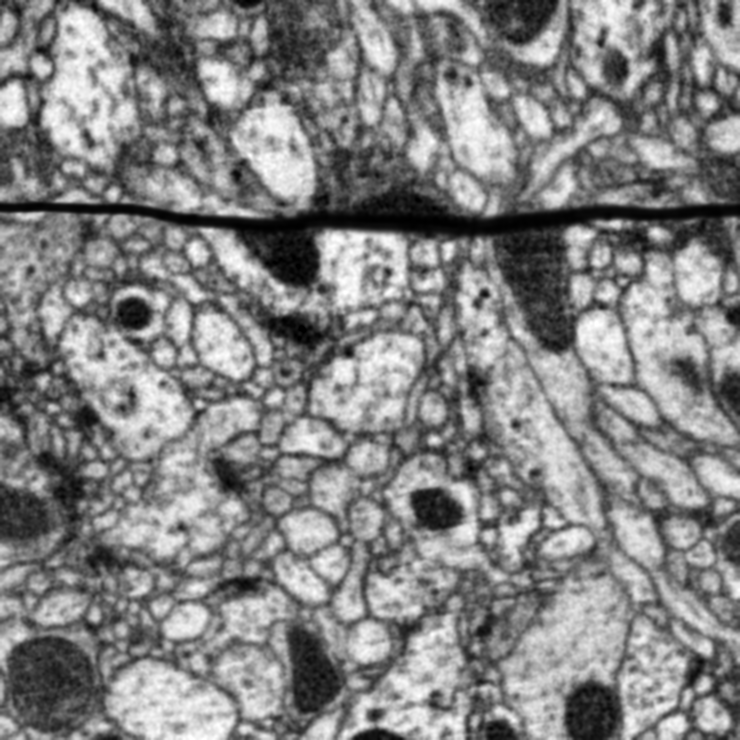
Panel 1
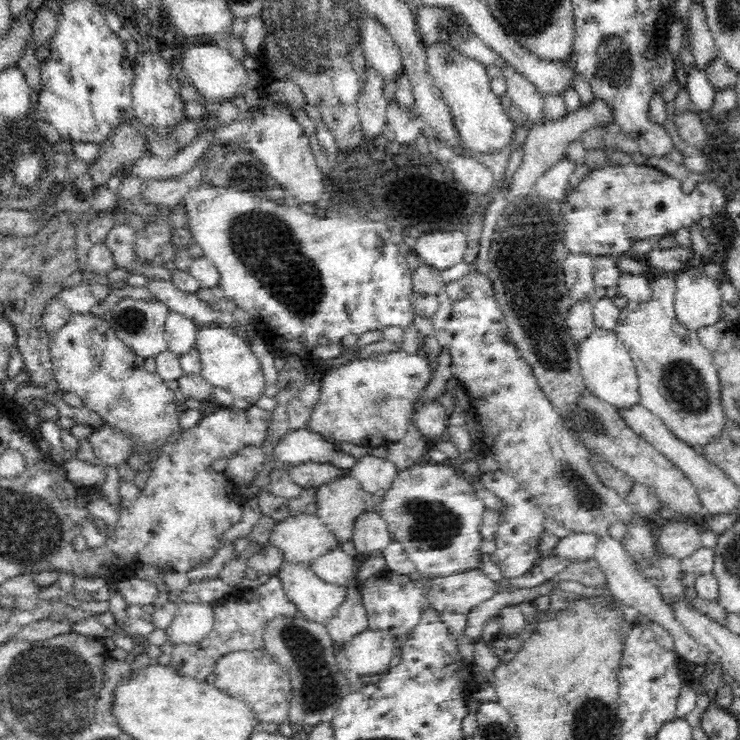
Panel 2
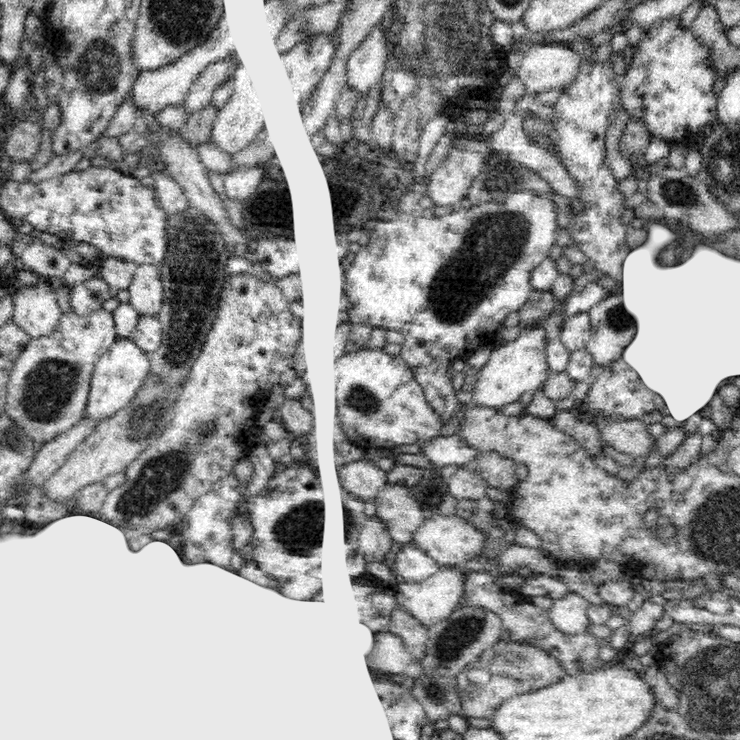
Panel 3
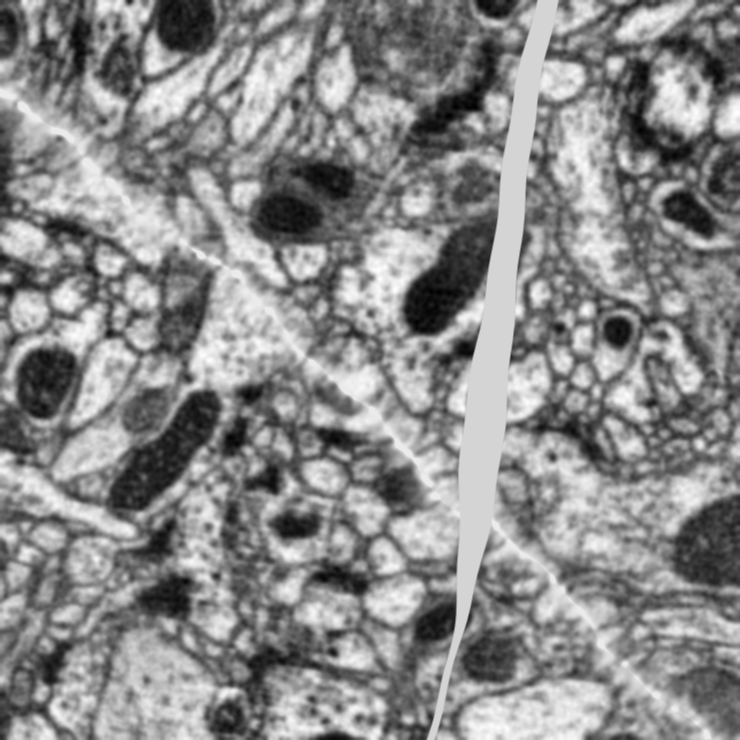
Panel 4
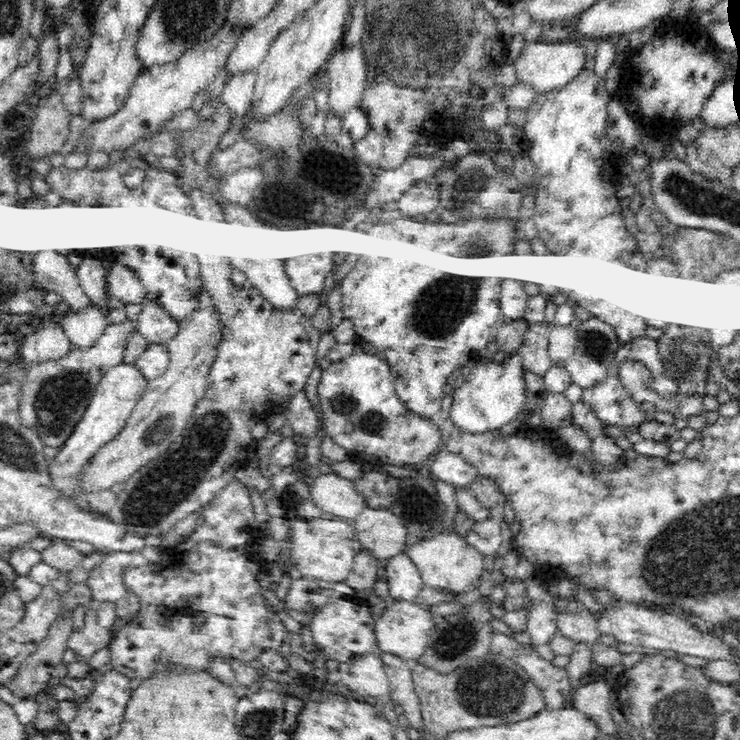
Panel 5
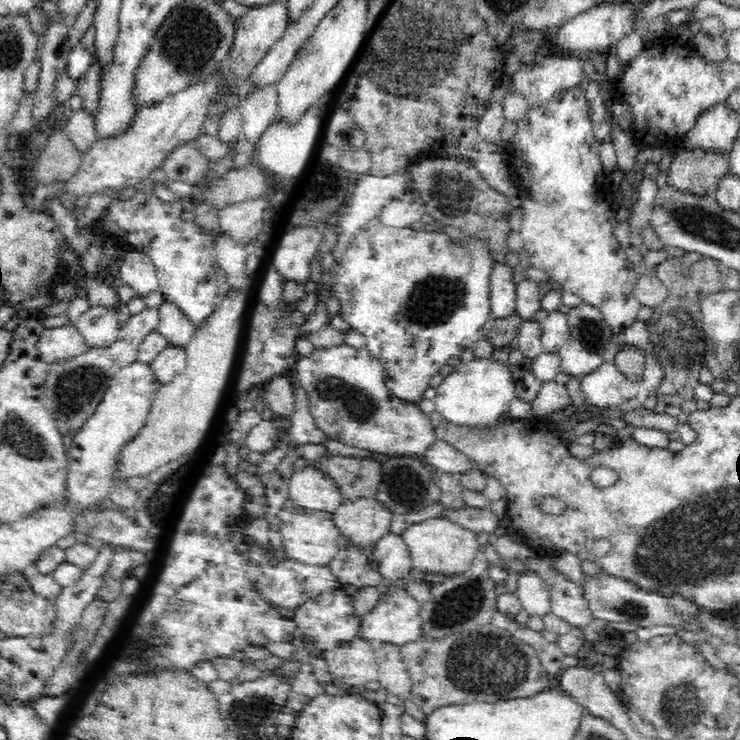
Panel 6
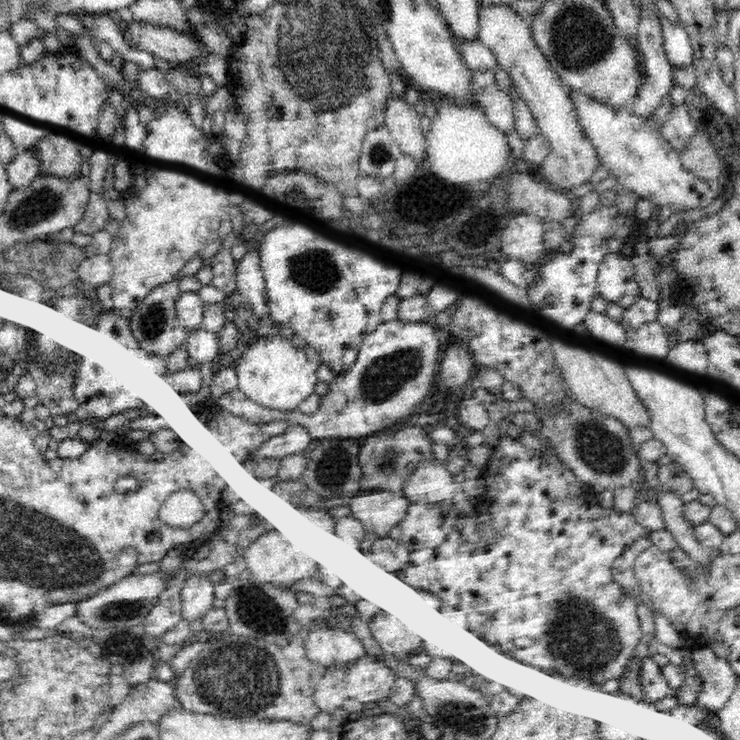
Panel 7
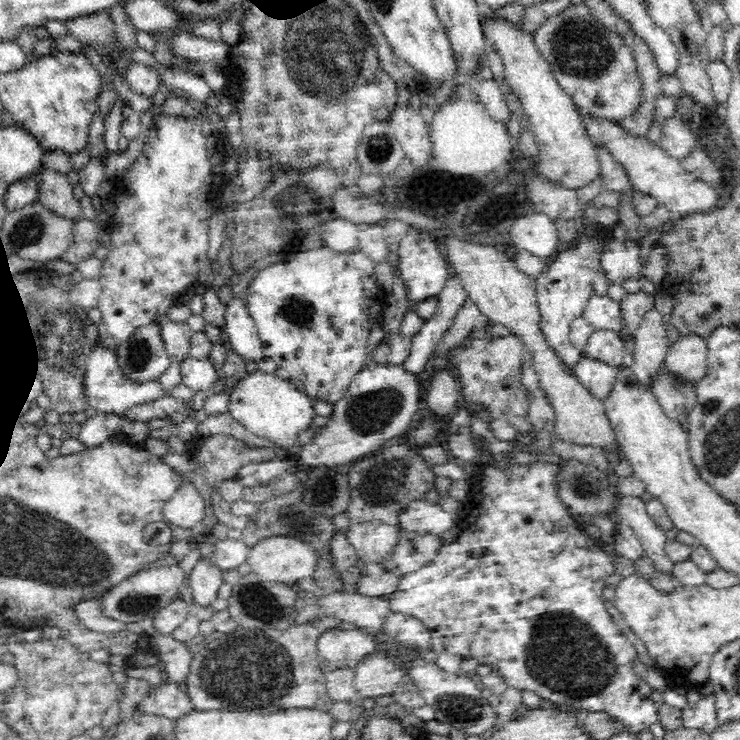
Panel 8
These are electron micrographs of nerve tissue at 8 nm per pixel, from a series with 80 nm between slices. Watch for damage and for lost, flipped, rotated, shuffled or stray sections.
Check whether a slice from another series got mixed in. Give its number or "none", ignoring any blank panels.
none

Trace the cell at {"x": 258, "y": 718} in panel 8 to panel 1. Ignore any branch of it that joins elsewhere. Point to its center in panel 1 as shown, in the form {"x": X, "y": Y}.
{"x": 151, "y": 699}

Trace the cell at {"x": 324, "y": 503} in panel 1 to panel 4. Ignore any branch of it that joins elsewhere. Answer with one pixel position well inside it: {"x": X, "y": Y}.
{"x": 363, "y": 508}

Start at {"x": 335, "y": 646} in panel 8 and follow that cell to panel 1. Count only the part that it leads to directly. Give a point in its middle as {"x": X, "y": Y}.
{"x": 293, "y": 573}

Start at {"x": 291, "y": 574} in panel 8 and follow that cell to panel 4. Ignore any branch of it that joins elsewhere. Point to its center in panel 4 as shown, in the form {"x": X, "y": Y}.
{"x": 429, "y": 535}

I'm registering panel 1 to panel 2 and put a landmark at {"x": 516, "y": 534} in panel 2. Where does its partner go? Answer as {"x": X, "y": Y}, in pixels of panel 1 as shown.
{"x": 516, "y": 525}

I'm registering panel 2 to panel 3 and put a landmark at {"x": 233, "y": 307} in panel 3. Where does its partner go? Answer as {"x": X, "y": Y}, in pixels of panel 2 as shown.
{"x": 491, "y": 304}

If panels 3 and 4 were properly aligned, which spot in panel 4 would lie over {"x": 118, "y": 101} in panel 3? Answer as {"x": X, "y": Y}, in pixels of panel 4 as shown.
{"x": 135, "y": 101}

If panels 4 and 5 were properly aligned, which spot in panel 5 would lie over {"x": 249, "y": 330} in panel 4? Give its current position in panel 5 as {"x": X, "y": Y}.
{"x": 261, "y": 350}

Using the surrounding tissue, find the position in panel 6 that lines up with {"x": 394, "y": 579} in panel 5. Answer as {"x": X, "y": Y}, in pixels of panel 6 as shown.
{"x": 384, "y": 561}

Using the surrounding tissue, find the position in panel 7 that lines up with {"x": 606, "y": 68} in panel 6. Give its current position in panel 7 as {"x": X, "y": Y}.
{"x": 126, "y": 75}

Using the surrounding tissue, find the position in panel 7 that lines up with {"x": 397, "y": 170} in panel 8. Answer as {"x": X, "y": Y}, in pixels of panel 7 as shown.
{"x": 396, "y": 181}

